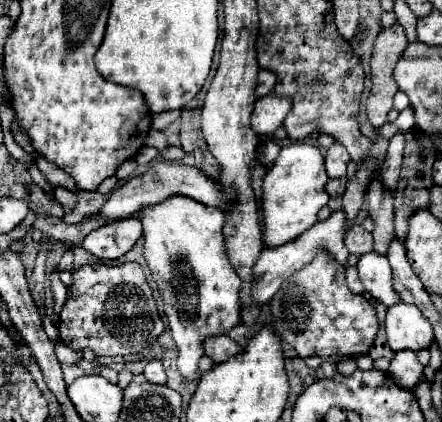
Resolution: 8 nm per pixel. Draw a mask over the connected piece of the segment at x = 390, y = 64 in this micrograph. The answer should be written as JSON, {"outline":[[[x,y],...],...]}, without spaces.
{"outline":[[[394,23],[388,29],[382,29],[374,43],[372,53],[372,95],[366,103],[368,119],[374,127],[380,127],[386,123],[386,115],[392,109],[392,97],[398,91],[398,85],[392,77],[394,65],[400,59],[402,51],[406,49],[408,39],[404,33],[404,27],[400,23]]]}

